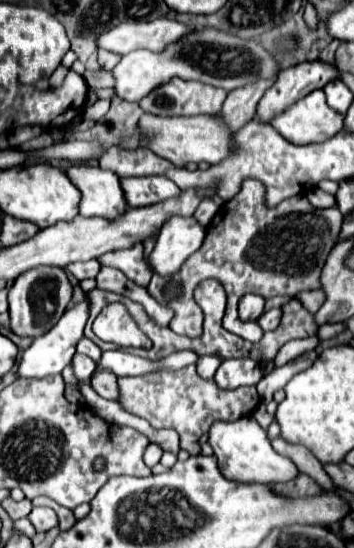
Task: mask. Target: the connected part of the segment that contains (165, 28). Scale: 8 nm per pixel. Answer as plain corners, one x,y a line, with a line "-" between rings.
160,18
152,22
122,22
108,32
102,32
102,36
96,38
98,50
108,50
116,54
126,54
138,48
148,48
154,52
160,52
166,44
182,38
188,34
190,28
186,24

